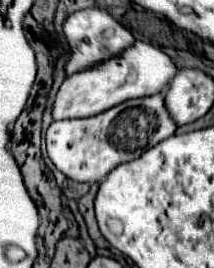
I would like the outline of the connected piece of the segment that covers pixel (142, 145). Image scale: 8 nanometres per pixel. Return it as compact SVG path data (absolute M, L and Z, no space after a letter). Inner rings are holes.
M165 90L145 98L125 100L89 118L57 120L47 130L47 154L71 180L101 182L115 166L139 158L147 148L175 134L177 124L165 108Z

